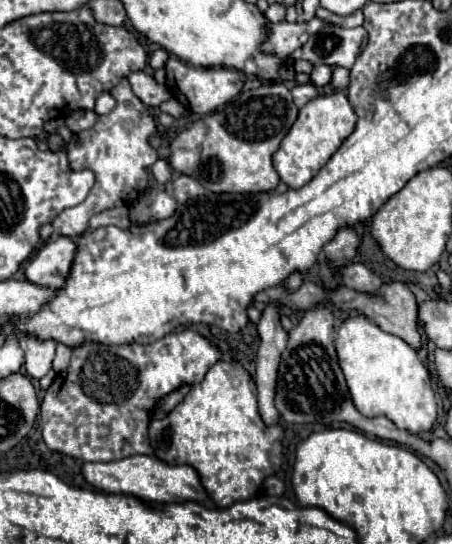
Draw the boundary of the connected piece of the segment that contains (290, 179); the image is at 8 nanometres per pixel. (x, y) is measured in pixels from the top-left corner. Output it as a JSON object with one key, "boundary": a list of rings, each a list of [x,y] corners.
{"boundary":[[[338,91],[332,95],[322,95],[322,97],[316,97],[314,101],[308,101],[300,109],[296,123],[282,139],[278,151],[272,155],[272,163],[280,179],[290,189],[300,189],[302,185],[306,185],[338,151],[342,141],[354,131],[354,125],[356,125],[356,113],[354,109],[350,109],[350,103],[346,101],[344,93]]]}

